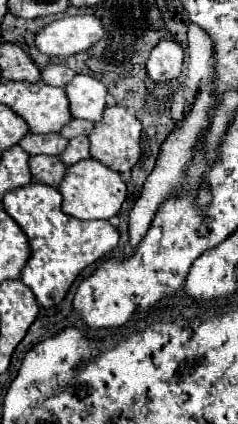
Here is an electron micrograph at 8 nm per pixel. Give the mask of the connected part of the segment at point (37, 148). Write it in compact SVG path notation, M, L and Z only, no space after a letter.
M27 133L19 145L29 155L61 155L67 147L67 139L63 139L59 133L47 133L47 135L33 135Z

